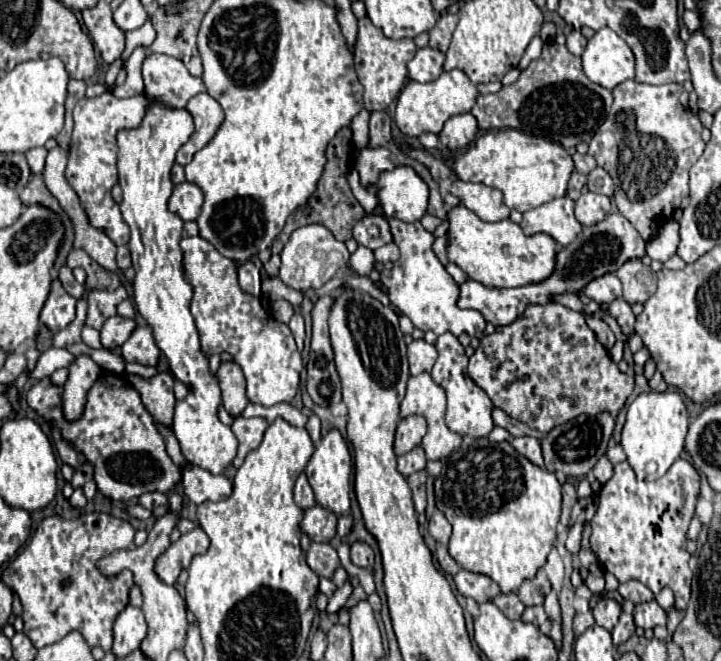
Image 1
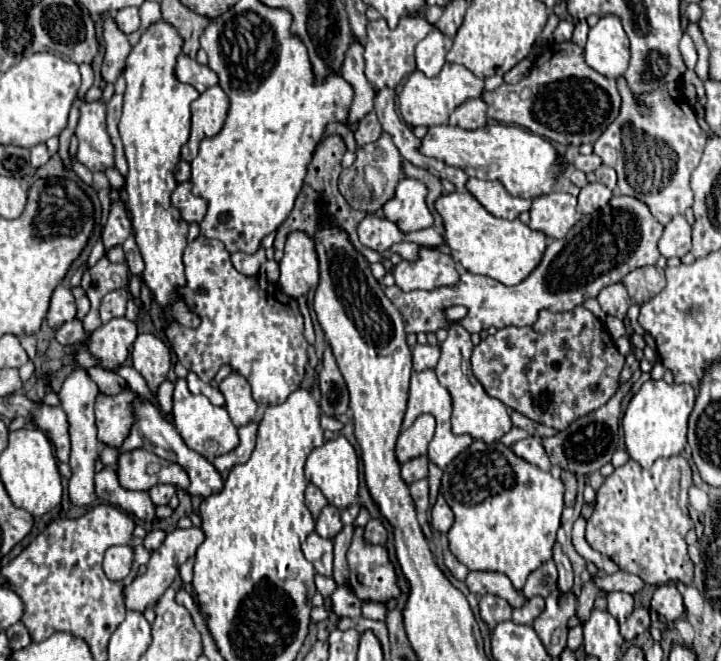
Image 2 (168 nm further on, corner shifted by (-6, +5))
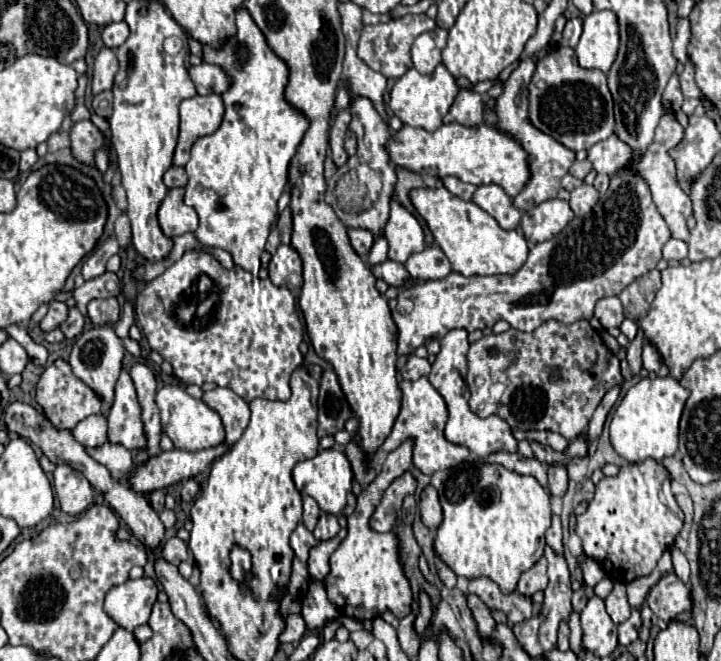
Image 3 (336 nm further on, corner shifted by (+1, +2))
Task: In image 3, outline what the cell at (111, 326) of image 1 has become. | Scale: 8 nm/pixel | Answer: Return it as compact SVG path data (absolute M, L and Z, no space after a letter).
M100 326L100 328L92 328L82 332L70 352L70 366L74 370L74 374L84 380L106 404L112 404L112 396L114 396L114 384L120 376L122 370L122 358L124 358L124 346L122 340L118 338L118 334L114 332L112 326Z

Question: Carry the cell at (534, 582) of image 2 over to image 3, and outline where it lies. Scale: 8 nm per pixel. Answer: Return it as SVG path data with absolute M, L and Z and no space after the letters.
M542 556L528 572L524 572L518 580L516 590L524 596L532 596L538 590L544 590L548 586L548 574L546 574L546 558Z

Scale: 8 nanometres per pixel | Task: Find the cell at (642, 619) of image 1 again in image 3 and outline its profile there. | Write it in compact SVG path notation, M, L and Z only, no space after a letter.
M674 572L664 574L658 584L652 586L648 598L646 598L650 610L662 620L668 622L676 614L690 608L690 600L686 596L686 586L678 580Z

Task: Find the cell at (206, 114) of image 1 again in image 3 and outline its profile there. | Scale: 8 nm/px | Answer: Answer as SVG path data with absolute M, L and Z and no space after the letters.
M220 94L194 96L180 104L180 138L174 152L174 164L184 166L190 158L192 144L218 130L224 116Z

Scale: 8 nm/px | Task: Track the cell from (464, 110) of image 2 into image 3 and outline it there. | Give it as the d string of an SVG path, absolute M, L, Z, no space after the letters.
M460 90L450 112L444 116L444 124L458 122L462 126L478 126L482 124L482 98L476 92Z

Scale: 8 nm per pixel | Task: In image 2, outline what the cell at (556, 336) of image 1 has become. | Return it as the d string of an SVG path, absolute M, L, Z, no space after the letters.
M583 305L569 313L549 313L543 311L535 325L531 327L503 327L495 335L483 339L471 355L471 367L477 381L483 385L487 395L499 399L513 411L529 417L535 423L555 427L559 431L567 429L567 421L575 421L599 407L603 407L617 391L619 373L625 365L625 357L617 351L615 341L603 327L603 323L587 311Z

